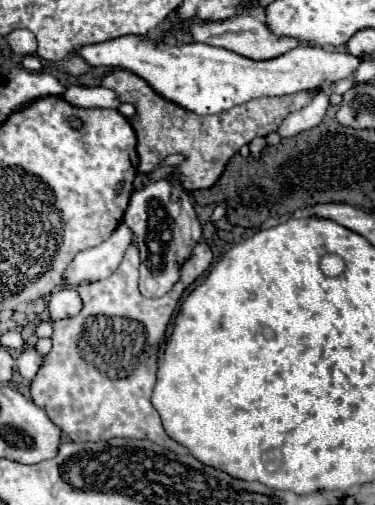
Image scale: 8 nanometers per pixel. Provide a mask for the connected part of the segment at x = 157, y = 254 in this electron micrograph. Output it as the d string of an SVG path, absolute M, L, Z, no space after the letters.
M177 177L169 179L169 181L153 181L149 185L145 185L143 189L135 191L131 195L129 207L123 215L123 223L133 231L135 239L137 239L137 247L141 251L141 267L139 267L139 291L145 297L163 297L181 277L181 263L185 263L191 255L195 245L201 239L201 225L197 219L197 213L193 209L193 203L189 201L189 193L179 185Z

